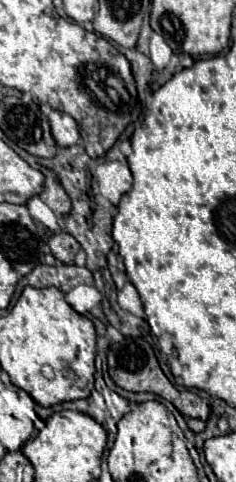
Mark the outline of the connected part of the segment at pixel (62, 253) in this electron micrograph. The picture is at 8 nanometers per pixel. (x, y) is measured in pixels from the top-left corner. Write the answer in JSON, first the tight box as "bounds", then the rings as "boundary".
{"bounds":[48,232,80,264],"boundary":[[[68,232],[52,234],[50,240],[48,240],[48,246],[50,246],[54,258],[58,258],[58,260],[64,262],[64,264],[72,264],[76,252],[80,250],[78,240],[76,240],[72,234],[68,234]]]}

